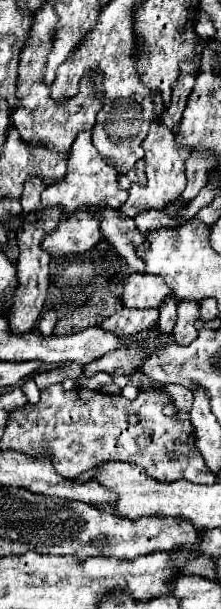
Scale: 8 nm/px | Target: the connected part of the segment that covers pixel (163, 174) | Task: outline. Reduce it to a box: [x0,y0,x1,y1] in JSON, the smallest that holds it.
[120,118,190,218]

